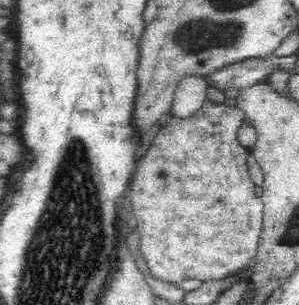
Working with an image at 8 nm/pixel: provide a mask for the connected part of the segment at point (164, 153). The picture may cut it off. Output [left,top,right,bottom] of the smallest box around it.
[128,97,263,284]

